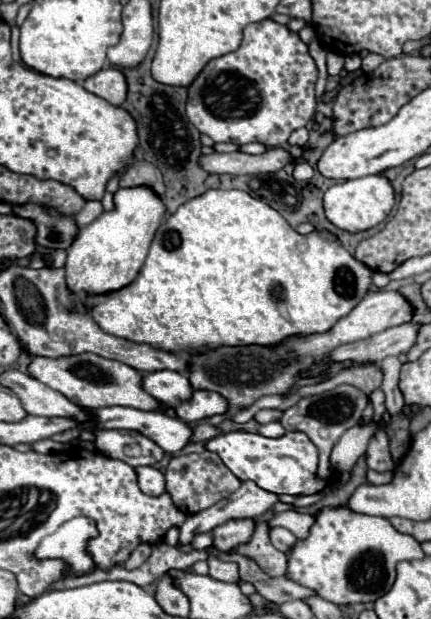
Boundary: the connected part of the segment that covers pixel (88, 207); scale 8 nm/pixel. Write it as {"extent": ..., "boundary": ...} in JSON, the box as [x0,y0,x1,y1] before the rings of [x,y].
{"extent":[73,201,103,229],"boundary":[[[87,201],[85,203],[85,207],[77,213],[77,215],[73,215],[73,219],[75,219],[75,223],[77,223],[77,227],[81,229],[81,227],[85,227],[85,225],[89,225],[93,219],[97,219],[97,215],[101,215],[103,213],[103,207],[101,207],[101,201]]]}

